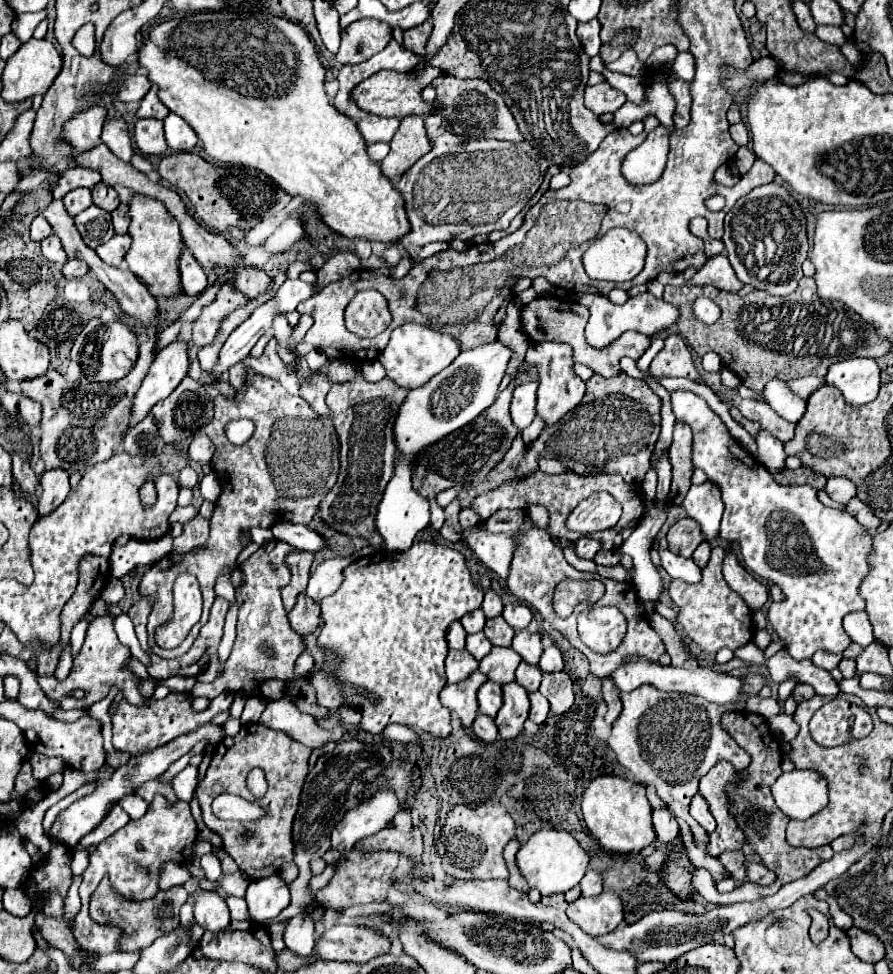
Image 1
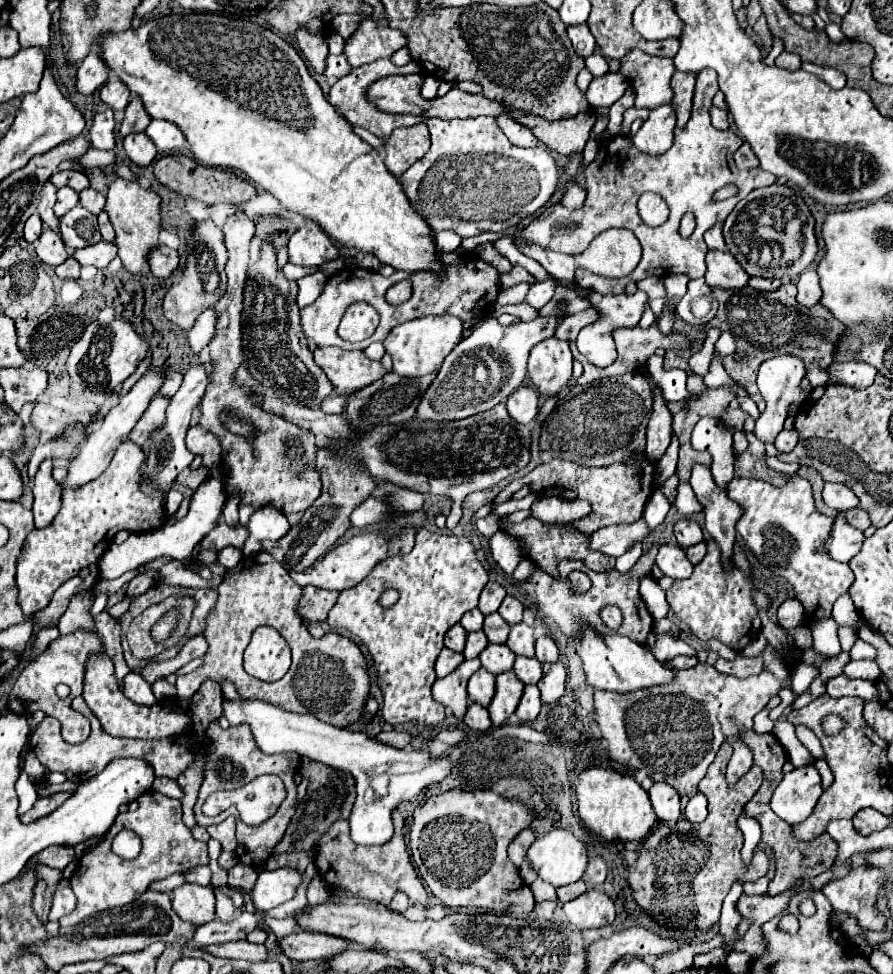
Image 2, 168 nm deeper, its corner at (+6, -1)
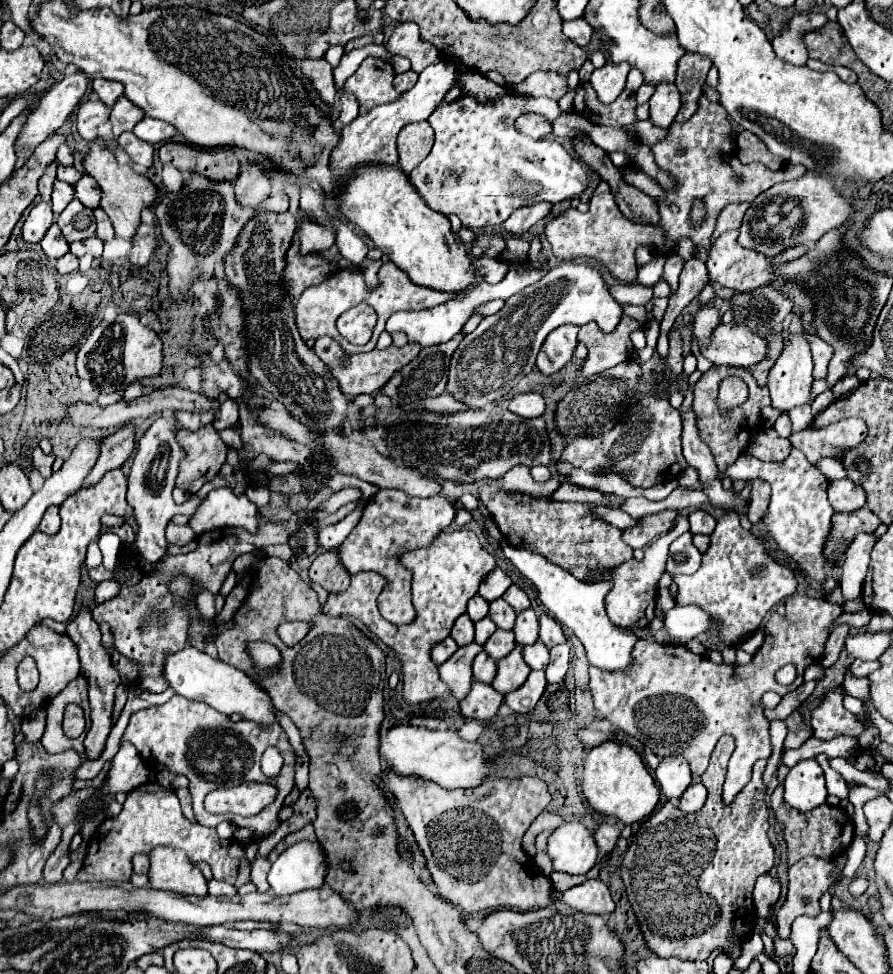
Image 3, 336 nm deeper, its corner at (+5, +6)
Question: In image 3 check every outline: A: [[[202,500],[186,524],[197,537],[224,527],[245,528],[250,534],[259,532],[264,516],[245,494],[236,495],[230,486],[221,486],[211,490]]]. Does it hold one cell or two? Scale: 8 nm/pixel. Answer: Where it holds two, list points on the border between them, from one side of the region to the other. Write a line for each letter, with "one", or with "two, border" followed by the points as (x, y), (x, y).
A: one

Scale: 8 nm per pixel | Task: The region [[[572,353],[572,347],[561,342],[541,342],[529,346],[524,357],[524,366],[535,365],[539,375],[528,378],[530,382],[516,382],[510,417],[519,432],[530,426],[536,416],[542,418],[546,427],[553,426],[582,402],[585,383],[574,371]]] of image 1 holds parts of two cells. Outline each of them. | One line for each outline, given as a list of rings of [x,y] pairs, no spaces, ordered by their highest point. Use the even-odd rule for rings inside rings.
[[[541,342],[529,346],[524,357],[524,366],[535,365],[539,375],[535,412],[547,426],[553,426],[569,411],[582,402],[585,394],[585,383],[576,375],[573,368],[572,347],[561,342]]]
[[[530,377],[527,380],[530,382],[522,382],[522,384],[520,381],[516,382],[511,399],[510,417],[519,432],[530,426],[536,417],[535,407],[539,381],[536,377]]]

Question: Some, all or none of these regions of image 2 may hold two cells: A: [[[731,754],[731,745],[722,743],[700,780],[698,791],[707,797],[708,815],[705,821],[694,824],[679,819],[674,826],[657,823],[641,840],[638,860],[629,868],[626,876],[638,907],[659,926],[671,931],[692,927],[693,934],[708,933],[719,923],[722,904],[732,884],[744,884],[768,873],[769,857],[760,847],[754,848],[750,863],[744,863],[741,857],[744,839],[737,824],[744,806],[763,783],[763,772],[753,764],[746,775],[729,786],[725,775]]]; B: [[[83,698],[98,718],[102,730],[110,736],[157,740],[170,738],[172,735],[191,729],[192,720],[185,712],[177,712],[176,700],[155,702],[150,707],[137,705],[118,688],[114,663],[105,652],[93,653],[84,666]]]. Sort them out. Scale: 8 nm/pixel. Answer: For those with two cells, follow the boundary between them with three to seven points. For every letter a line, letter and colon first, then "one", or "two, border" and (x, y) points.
A: one
B: one

